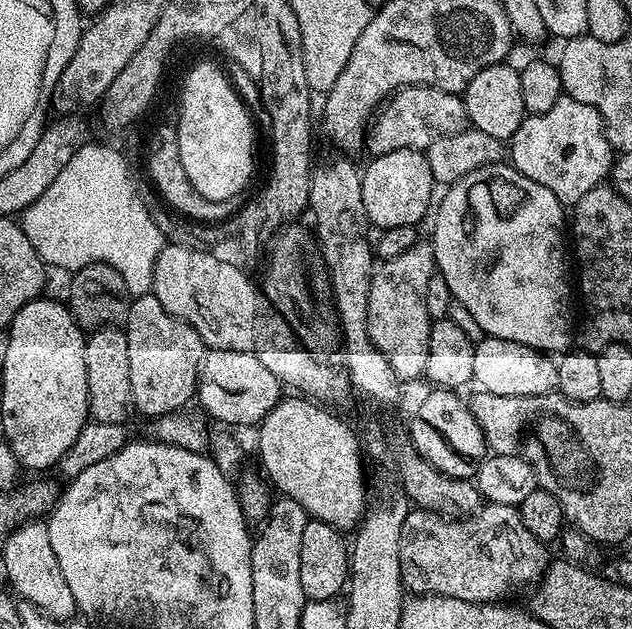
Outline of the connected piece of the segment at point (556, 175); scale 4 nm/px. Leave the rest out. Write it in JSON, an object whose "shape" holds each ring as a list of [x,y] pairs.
{"shape":[[[563,95],[549,111],[527,115],[508,142],[509,164],[540,187],[548,187],[563,207],[573,207],[592,187],[603,184],[611,176],[615,160],[600,111],[569,95]]]}

